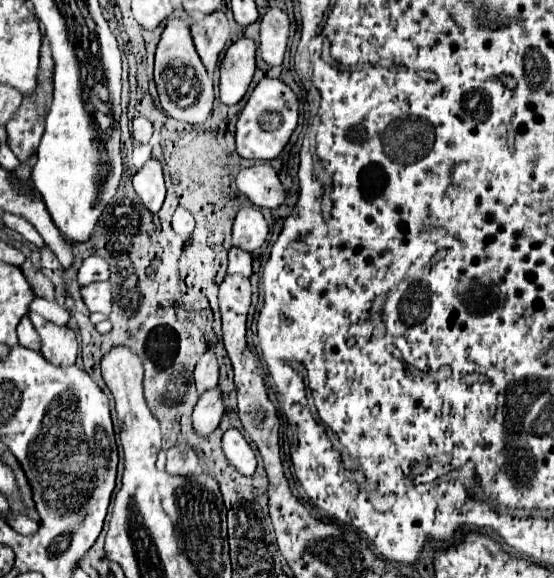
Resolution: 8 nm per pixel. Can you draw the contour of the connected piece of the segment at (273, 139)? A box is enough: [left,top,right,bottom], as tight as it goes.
[235,78,299,160]

